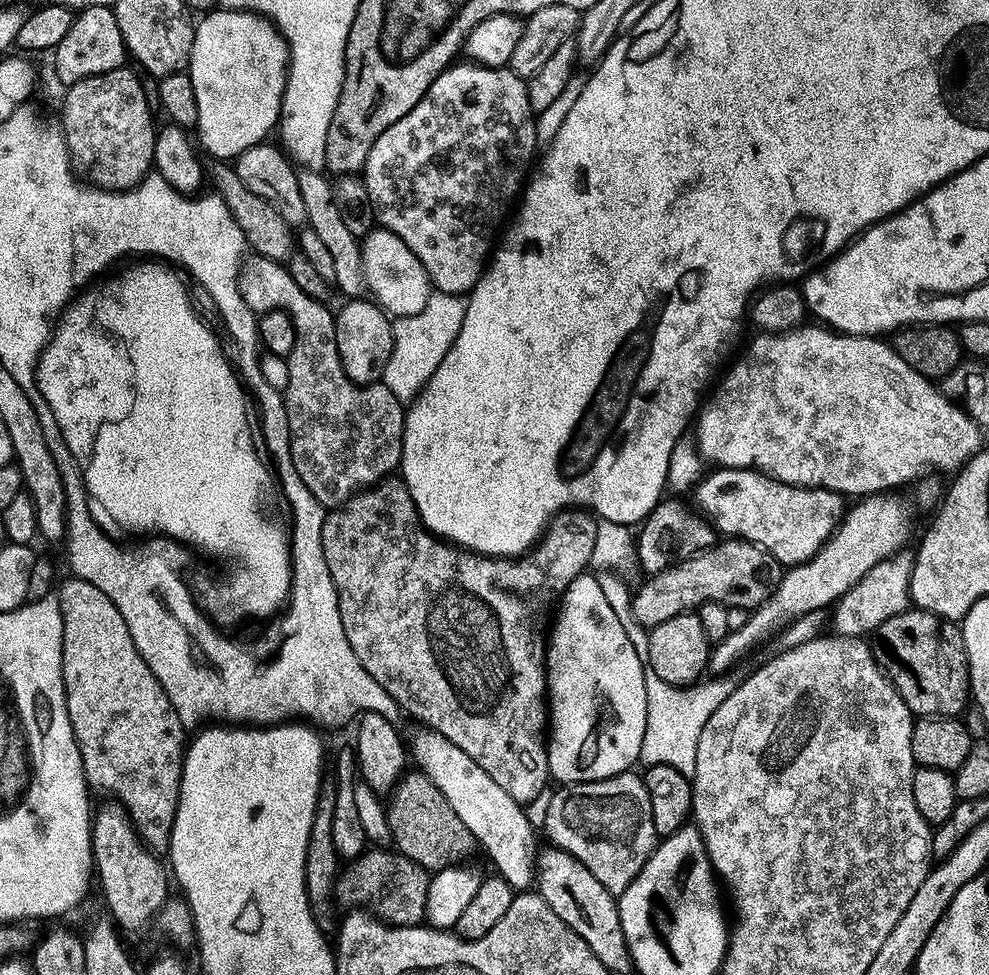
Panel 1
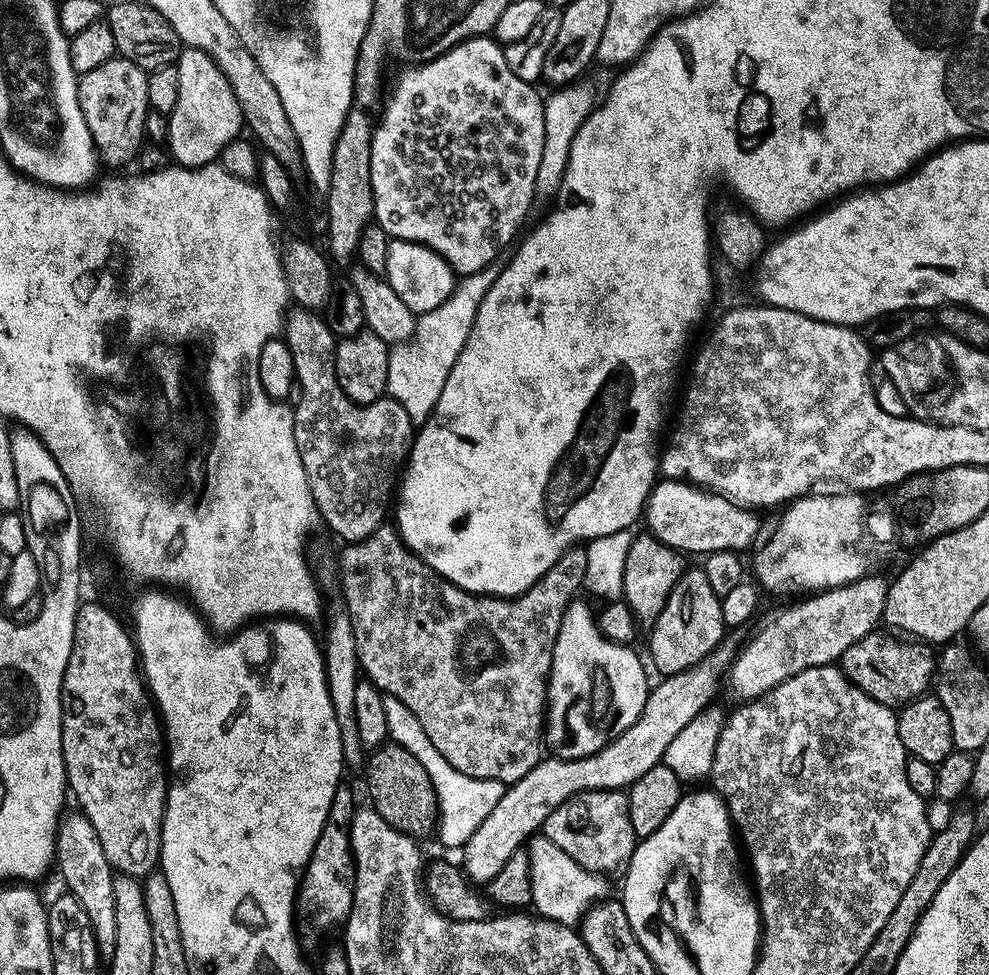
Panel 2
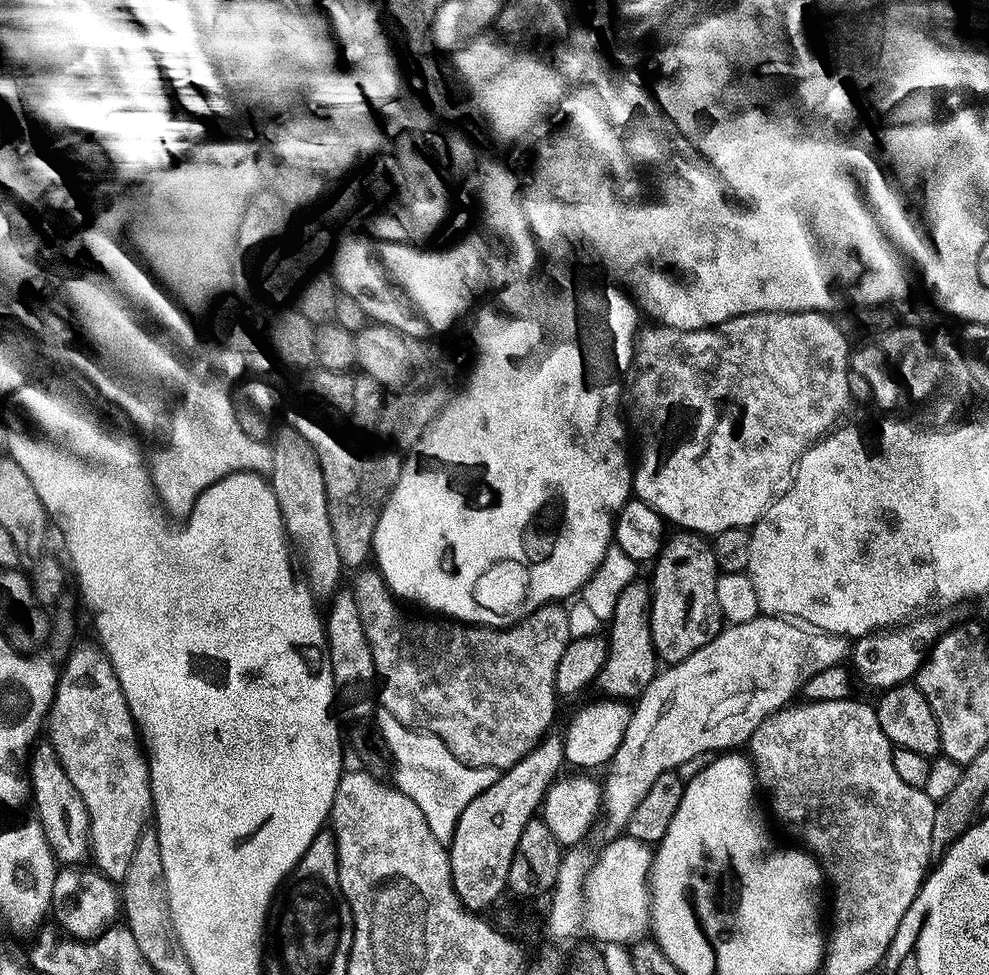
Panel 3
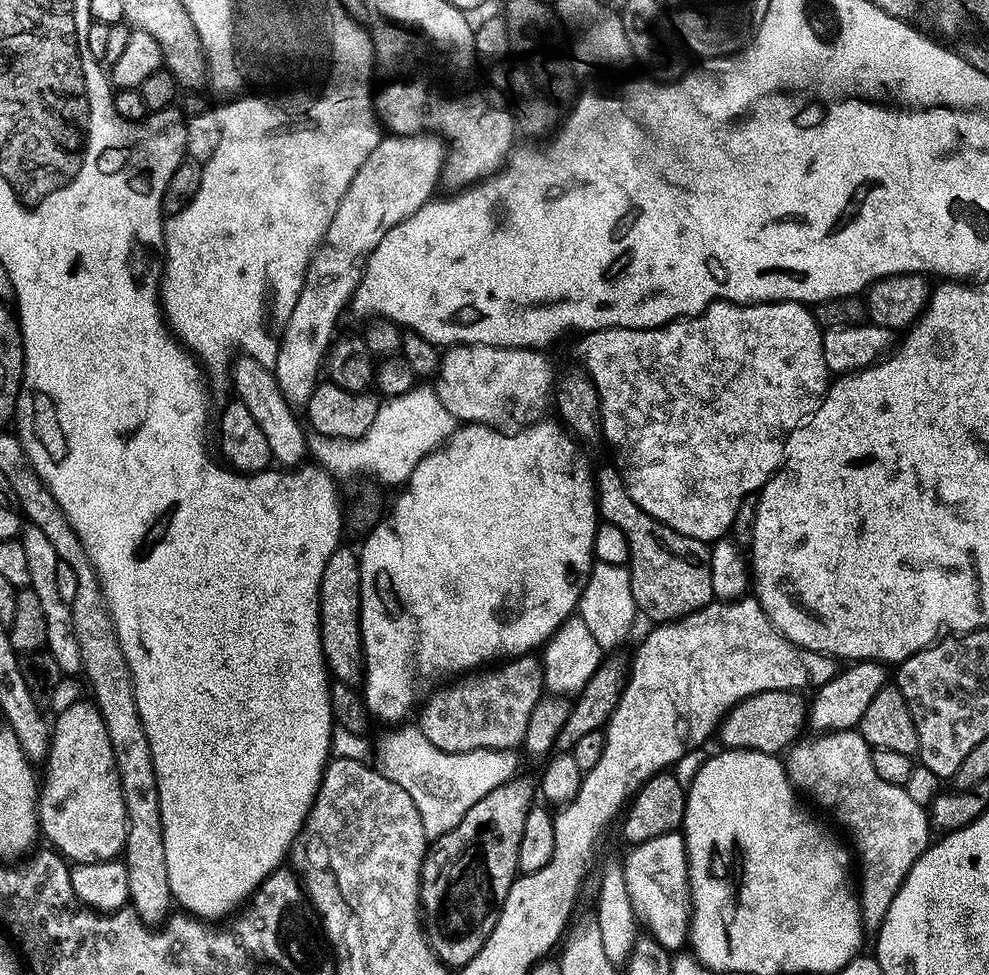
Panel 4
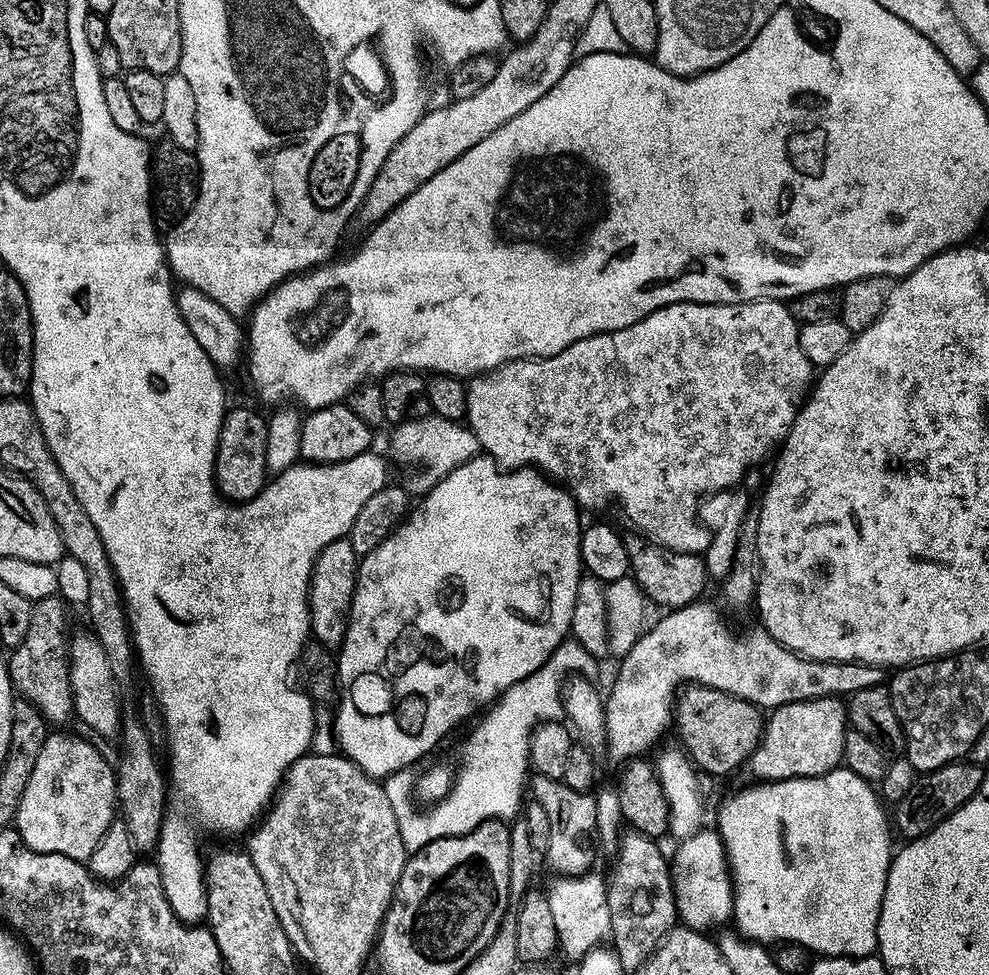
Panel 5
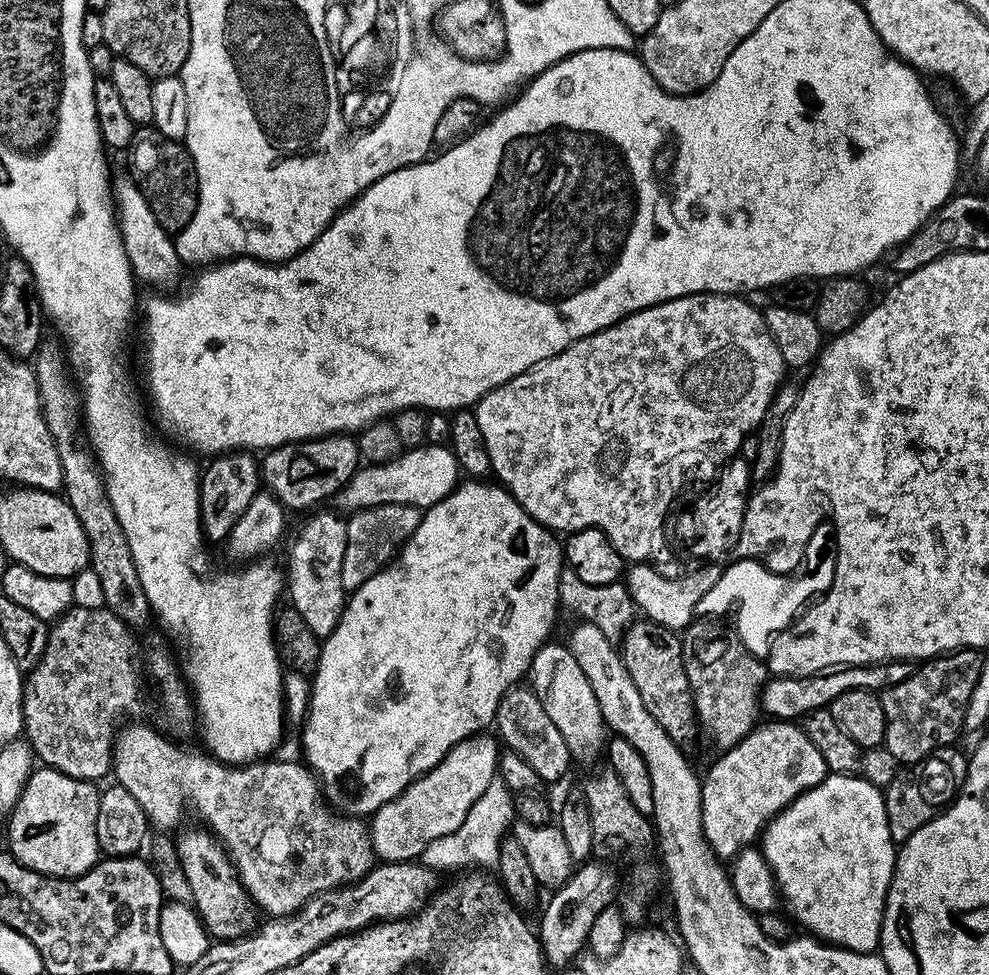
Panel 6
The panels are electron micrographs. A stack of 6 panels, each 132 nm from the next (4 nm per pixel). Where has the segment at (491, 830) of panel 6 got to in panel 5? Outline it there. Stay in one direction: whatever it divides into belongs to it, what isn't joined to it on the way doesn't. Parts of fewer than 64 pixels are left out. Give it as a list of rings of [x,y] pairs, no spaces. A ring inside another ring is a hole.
[[[568,638],[553,650],[548,660],[536,672],[530,673],[530,675],[522,678],[514,686],[507,688],[503,696],[499,697],[498,702],[493,703],[483,713],[483,715],[485,714],[484,721],[469,734],[468,741],[465,742],[464,749],[460,752],[460,769],[455,769],[451,788],[444,797],[435,801],[429,807],[432,808],[429,812],[420,813],[412,809],[414,776],[413,773],[410,774],[411,771],[401,770],[383,777],[382,783],[386,792],[386,798],[390,798],[390,806],[393,807],[394,814],[398,818],[402,842],[409,853],[418,851],[422,846],[426,846],[438,838],[466,834],[470,830],[477,828],[484,820],[512,822],[517,819],[518,813],[522,808],[520,791],[523,788],[525,791],[526,777],[529,775],[528,768],[530,770],[530,733],[537,725],[541,725],[545,721],[559,721],[561,719],[560,692],[562,678],[567,677],[569,674],[588,674],[590,673],[588,671],[592,668],[592,663],[594,663],[594,660],[588,651],[581,647],[576,640]]]

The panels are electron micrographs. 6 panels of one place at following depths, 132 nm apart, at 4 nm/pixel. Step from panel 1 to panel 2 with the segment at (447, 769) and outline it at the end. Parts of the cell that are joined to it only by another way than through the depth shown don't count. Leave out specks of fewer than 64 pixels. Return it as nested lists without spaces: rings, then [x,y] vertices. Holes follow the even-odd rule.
[[[542,834],[533,836],[527,841],[526,851],[530,862],[530,882],[532,883],[531,907],[543,919],[569,926],[579,925],[585,912],[592,905],[601,903],[609,895],[608,884],[604,881],[607,879],[601,873],[591,872],[578,866],[578,862],[574,862],[574,858],[566,854],[566,850],[558,850],[558,846],[550,842],[550,838]]]

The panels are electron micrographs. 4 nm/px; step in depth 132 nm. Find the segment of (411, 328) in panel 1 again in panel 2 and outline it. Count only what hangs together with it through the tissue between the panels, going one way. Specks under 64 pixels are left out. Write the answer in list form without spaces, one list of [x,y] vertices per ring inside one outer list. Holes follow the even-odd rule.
[[[494,263],[474,274],[459,277],[442,306],[417,315],[416,332],[411,340],[397,344],[389,351],[388,375],[394,378],[394,399],[404,407],[406,414],[410,414],[413,425],[425,424],[434,410],[438,394],[442,394],[442,386],[446,386],[446,378],[474,326],[478,306],[498,278],[500,269],[501,265]]]

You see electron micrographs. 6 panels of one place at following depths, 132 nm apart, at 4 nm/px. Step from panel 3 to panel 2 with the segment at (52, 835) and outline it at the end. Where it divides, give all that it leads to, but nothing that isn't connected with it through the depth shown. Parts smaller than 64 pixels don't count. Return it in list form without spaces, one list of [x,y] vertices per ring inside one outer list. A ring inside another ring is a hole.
[[[79,810],[65,811],[60,823],[56,826],[55,871],[60,871],[64,879],[67,895],[78,898],[82,902],[82,910],[86,910],[86,918],[90,918],[90,926],[94,930],[96,946],[101,957],[111,957],[114,950],[114,882],[116,876],[106,858],[106,850],[102,850],[102,842],[98,842],[98,834],[84,813]]]

